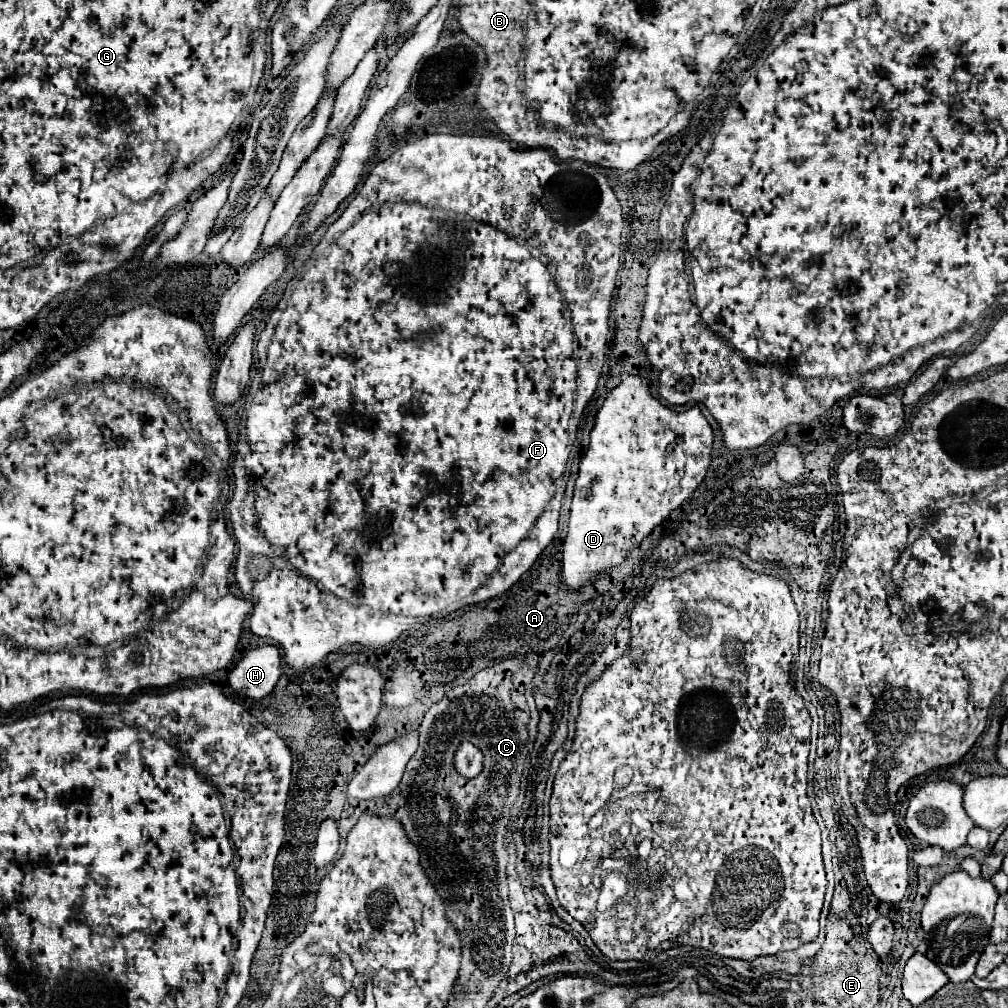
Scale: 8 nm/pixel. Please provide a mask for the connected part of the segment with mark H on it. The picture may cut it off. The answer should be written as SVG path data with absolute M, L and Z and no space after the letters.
M260 645L248 651L230 671L230 687L250 699L262 699L272 693L280 679L280 653L274 645Z

